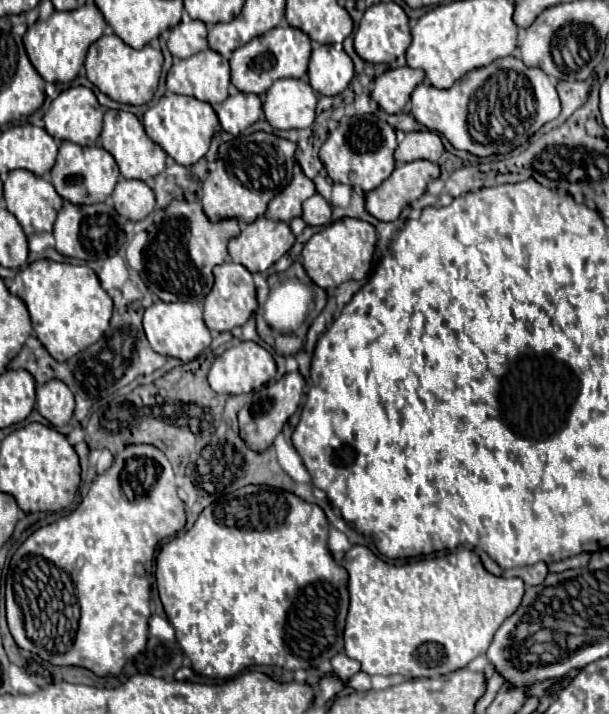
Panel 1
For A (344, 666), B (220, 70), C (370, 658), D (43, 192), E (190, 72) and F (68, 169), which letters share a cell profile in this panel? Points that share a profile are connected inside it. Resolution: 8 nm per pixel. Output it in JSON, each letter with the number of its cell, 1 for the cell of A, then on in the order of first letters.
{"A":1,"B":2,"C":3,"D":4,"E":2,"F":5}

